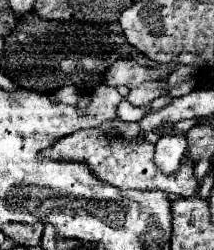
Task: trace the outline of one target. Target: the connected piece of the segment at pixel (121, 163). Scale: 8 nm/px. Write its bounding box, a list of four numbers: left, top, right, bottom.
[40,129,198,197]

